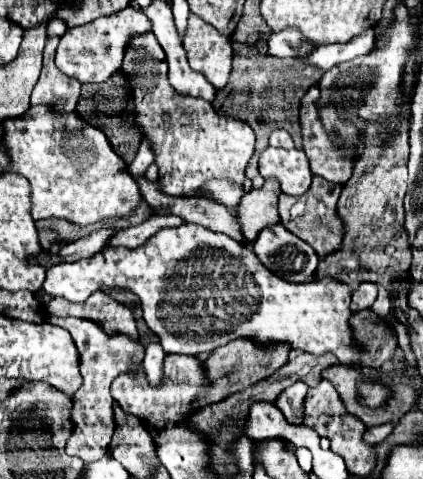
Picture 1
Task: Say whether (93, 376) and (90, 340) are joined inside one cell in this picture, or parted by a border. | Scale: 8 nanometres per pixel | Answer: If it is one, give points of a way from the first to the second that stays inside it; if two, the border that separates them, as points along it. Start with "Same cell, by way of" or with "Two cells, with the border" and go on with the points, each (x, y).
Same cell, by way of (104, 362)

